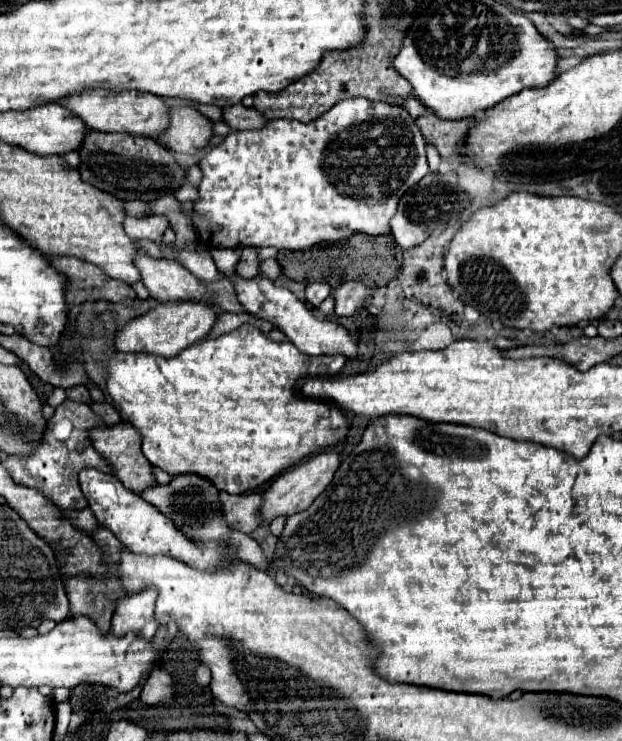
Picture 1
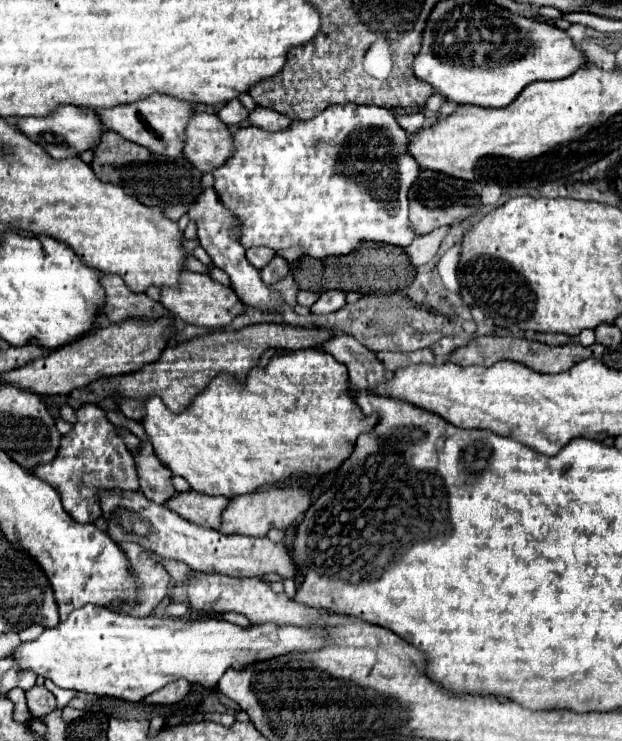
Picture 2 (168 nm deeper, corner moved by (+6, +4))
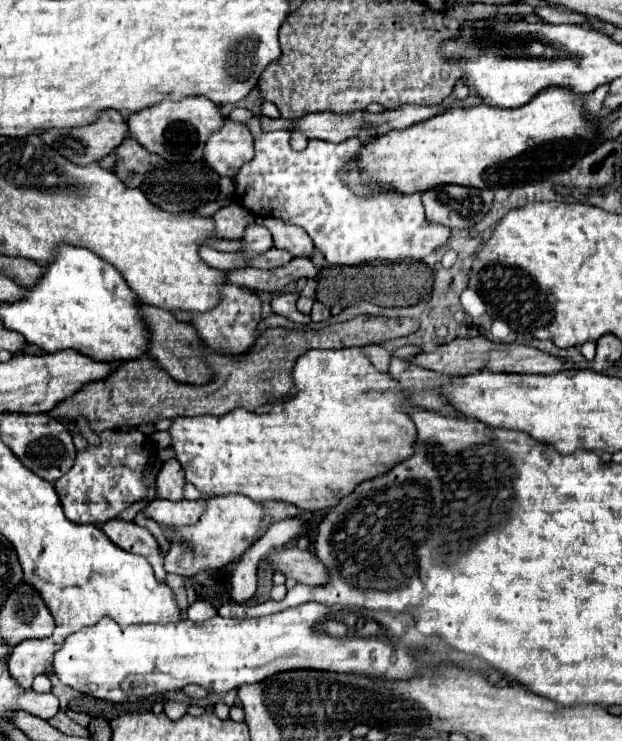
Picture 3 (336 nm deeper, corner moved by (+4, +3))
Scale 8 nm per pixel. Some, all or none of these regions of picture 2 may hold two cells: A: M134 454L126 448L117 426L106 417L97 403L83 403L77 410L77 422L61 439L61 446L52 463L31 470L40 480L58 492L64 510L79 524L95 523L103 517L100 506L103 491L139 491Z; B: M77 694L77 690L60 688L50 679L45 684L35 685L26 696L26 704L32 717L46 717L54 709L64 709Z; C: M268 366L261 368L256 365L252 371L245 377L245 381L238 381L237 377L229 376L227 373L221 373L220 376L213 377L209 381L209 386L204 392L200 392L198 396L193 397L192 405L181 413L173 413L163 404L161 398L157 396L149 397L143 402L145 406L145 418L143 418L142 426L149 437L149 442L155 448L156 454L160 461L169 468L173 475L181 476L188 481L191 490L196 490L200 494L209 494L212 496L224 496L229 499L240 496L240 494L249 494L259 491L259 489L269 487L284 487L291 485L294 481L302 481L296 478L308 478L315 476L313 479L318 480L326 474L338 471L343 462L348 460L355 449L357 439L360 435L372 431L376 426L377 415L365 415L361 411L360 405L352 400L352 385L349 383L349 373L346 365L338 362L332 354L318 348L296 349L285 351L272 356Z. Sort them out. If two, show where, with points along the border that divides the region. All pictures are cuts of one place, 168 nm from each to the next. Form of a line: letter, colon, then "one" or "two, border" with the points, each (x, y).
A: one
B: two, border (43, 684), (55, 698), (57, 708)
C: one

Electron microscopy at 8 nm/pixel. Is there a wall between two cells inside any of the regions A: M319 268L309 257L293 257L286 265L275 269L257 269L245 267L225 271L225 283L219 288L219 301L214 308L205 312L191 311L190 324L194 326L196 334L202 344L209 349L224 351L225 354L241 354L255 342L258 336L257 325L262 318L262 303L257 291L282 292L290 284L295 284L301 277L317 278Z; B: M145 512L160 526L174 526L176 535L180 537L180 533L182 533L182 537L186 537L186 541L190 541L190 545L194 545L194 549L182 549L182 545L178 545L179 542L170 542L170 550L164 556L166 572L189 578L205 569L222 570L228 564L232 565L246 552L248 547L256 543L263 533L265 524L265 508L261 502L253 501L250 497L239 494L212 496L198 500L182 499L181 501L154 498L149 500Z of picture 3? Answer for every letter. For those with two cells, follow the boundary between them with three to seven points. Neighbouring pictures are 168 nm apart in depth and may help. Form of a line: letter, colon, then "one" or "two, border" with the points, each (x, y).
A: two, border (225, 282), (242, 285), (255, 292)
B: two, border (207, 498), (205, 511), (197, 522), (179, 526), (176, 529)

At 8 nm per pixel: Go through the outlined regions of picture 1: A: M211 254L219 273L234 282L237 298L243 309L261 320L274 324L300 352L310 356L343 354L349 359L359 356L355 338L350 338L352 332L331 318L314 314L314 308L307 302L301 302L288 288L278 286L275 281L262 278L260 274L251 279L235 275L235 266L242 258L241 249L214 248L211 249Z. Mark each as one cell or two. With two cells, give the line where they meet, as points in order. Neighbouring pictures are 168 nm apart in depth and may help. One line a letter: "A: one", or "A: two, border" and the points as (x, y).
A: one

